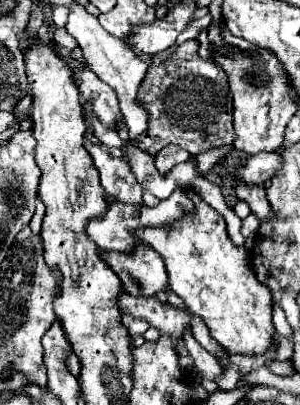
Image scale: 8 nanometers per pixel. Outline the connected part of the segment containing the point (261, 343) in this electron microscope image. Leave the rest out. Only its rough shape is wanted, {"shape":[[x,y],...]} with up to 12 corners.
{"shape":[[193,187],[133,235],[229,353],[265,353],[271,293]]}

